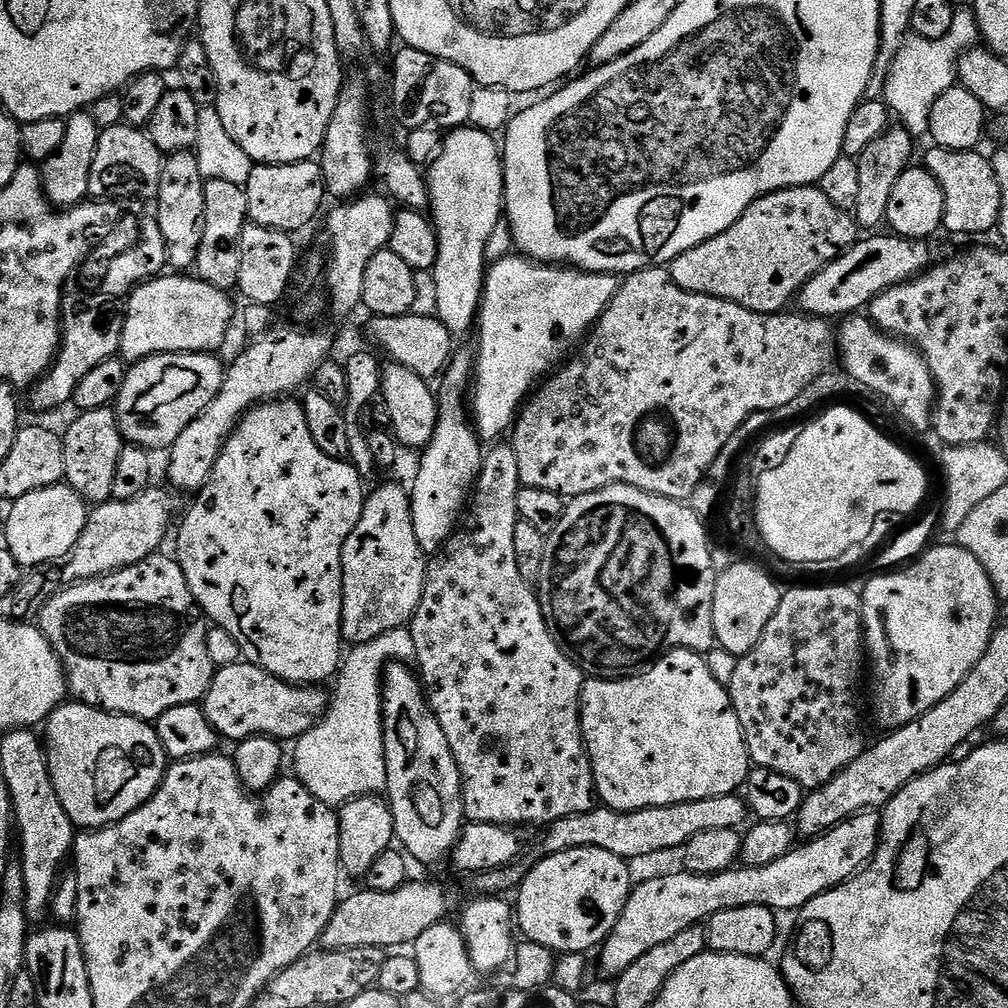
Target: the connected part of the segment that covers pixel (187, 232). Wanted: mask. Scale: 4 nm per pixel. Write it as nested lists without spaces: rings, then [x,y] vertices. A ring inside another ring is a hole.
[[[195,151],[174,152],[165,159],[154,218],[162,230],[162,238],[166,238],[168,268],[180,274],[195,269],[198,252],[202,247],[204,219],[206,218],[204,182],[202,170],[198,170],[198,158]]]

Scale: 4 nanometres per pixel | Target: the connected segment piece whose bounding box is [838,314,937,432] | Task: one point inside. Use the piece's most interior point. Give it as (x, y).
(882, 363)

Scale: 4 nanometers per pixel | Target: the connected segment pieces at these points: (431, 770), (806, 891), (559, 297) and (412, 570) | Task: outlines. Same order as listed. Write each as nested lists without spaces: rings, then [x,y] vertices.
[[[393,662],[385,668],[382,695],[384,697],[384,757],[388,783],[386,799],[392,807],[396,840],[399,847],[413,861],[421,860],[424,864],[436,864],[444,855],[445,859],[455,849],[460,841],[460,829],[466,823],[464,791],[458,762],[454,762],[450,742],[446,742],[446,734],[442,734],[442,726],[438,726],[438,718],[432,712],[421,677],[407,663]]]
[[[879,811],[860,812],[820,836],[800,842],[804,844],[797,843],[785,856],[766,866],[733,866],[709,876],[679,870],[669,876],[652,876],[641,884],[639,881],[628,896],[614,930],[599,949],[601,970],[609,978],[618,977],[634,966],[642,954],[654,950],[654,946],[674,938],[674,934],[682,934],[690,926],[703,925],[722,910],[766,906],[777,914],[799,913],[811,900],[851,880],[868,865],[880,844],[881,819]]]
[[[509,254],[487,269],[478,327],[474,332],[474,387],[470,392],[470,416],[481,441],[499,441],[503,437],[500,435],[504,431],[505,435],[513,427],[522,405],[538,382],[543,381],[554,366],[559,365],[587,337],[592,325],[608,309],[608,303],[615,298],[619,288],[620,280],[615,275],[582,272],[571,266],[541,264],[519,254]]]
[[[384,484],[367,493],[362,518],[342,550],[342,622],[340,634],[349,645],[365,644],[395,628],[405,627],[418,610],[424,589],[426,554],[414,538],[412,498],[407,487]]]

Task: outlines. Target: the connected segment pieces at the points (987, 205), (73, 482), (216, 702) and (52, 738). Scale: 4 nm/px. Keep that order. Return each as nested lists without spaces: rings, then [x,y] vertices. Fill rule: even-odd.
[[[929,147],[922,160],[923,167],[942,186],[944,195],[943,231],[956,236],[980,236],[997,227],[1002,210],[1002,190],[998,186],[998,174],[994,174],[994,163],[980,153],[980,150],[950,150],[949,148]]]
[[[111,407],[99,408],[98,410],[90,410],[89,412],[80,412],[77,415],[77,420],[69,426],[68,429],[63,429],[62,439],[64,442],[64,453],[66,454],[66,474],[64,479],[68,487],[73,488],[84,500],[88,501],[89,505],[95,506],[97,504],[107,504],[112,499],[114,494],[114,474],[118,471],[118,458],[122,454],[122,450],[126,447],[126,441],[122,433],[120,433],[120,427],[118,426],[118,418],[116,417],[115,411]]]
[[[241,662],[217,669],[202,707],[207,720],[223,739],[239,742],[250,736],[272,736],[281,742],[292,742],[324,719],[330,703],[329,693],[324,690],[320,686],[285,684],[256,664]]]
[[[65,702],[48,715],[47,728],[46,751],[50,778],[66,814],[80,830],[108,828],[122,818],[134,814],[134,810],[142,807],[160,789],[164,774],[170,767],[168,755],[156,729],[147,720],[117,716],[105,712],[101,707],[92,708],[89,704]]]

